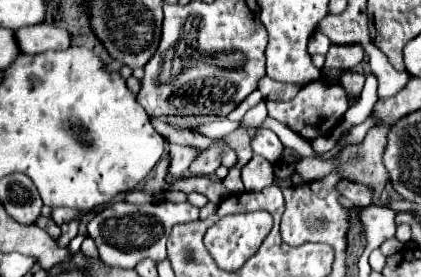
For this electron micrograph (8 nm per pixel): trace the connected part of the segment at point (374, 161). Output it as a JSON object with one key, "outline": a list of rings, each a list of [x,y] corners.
{"outline":[[[372,127],[358,151],[342,151],[342,171],[354,183],[364,183],[372,189],[374,204],[379,204],[382,190],[389,182],[389,174],[382,163],[382,153],[386,149],[386,137],[390,127]]]}

